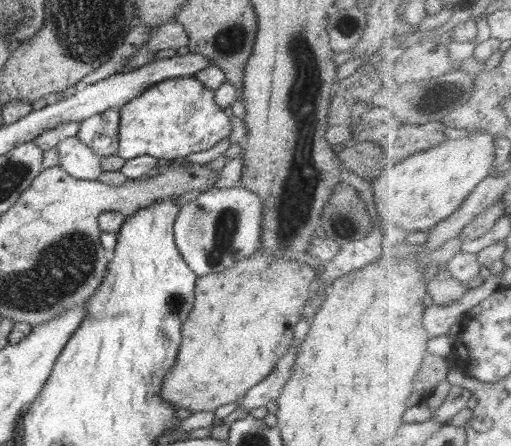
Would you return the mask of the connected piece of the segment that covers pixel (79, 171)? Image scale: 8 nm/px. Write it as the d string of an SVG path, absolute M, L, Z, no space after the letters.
M75 135L67 137L65 141L59 143L57 146L57 153L59 153L59 167L62 168L68 175L73 178L89 181L99 181L98 176L102 173L101 157L96 155L91 148L84 145Z

